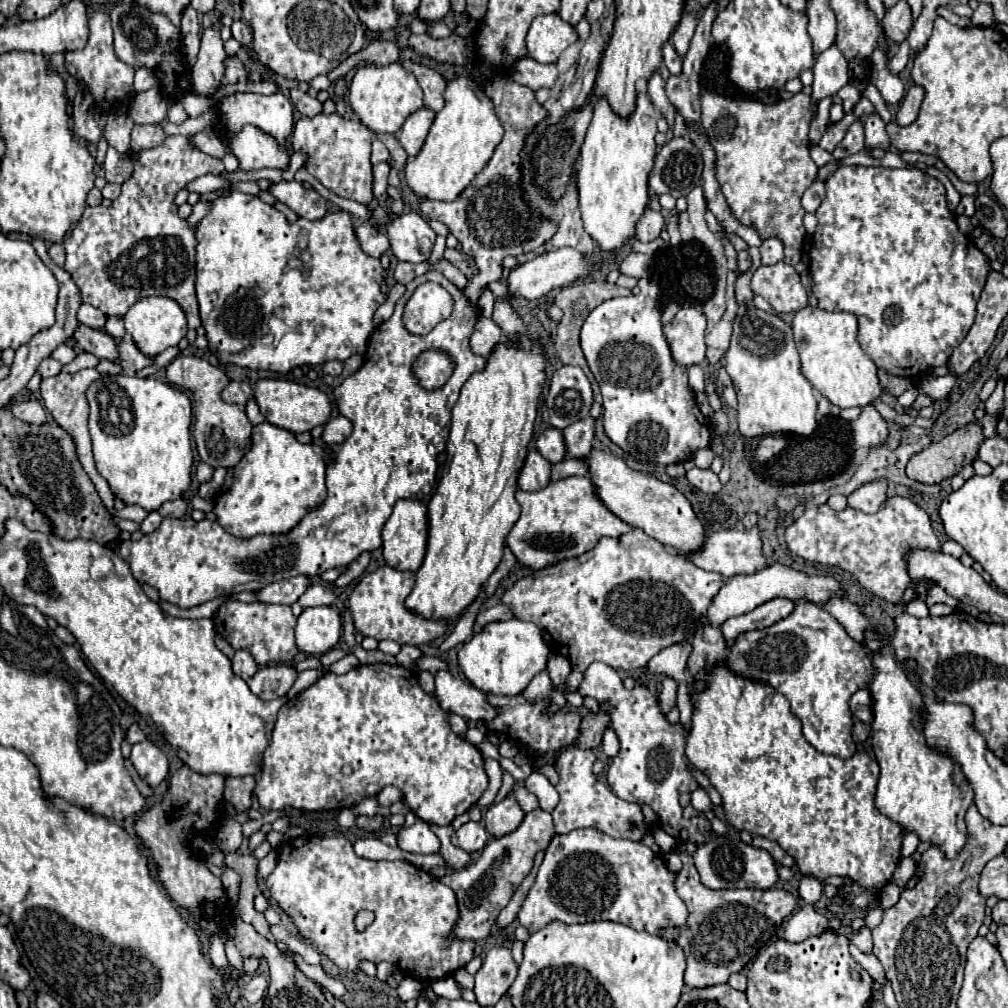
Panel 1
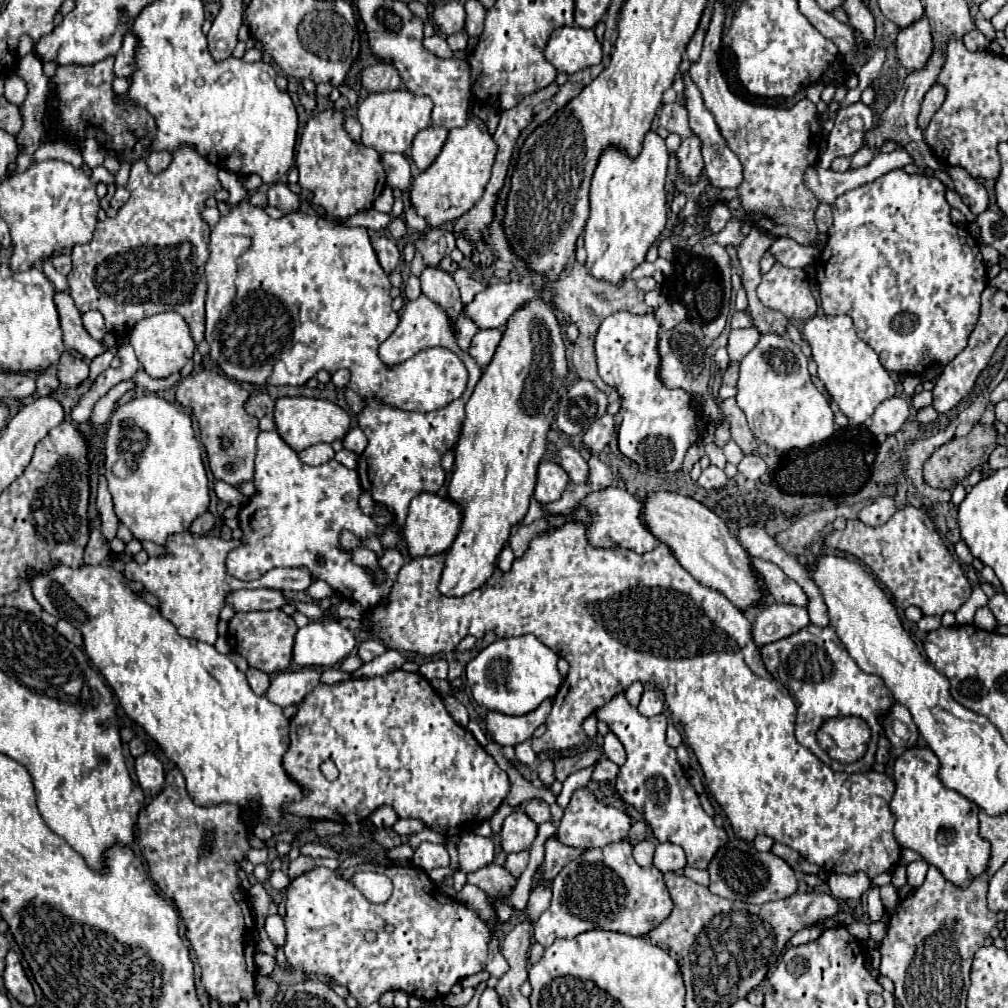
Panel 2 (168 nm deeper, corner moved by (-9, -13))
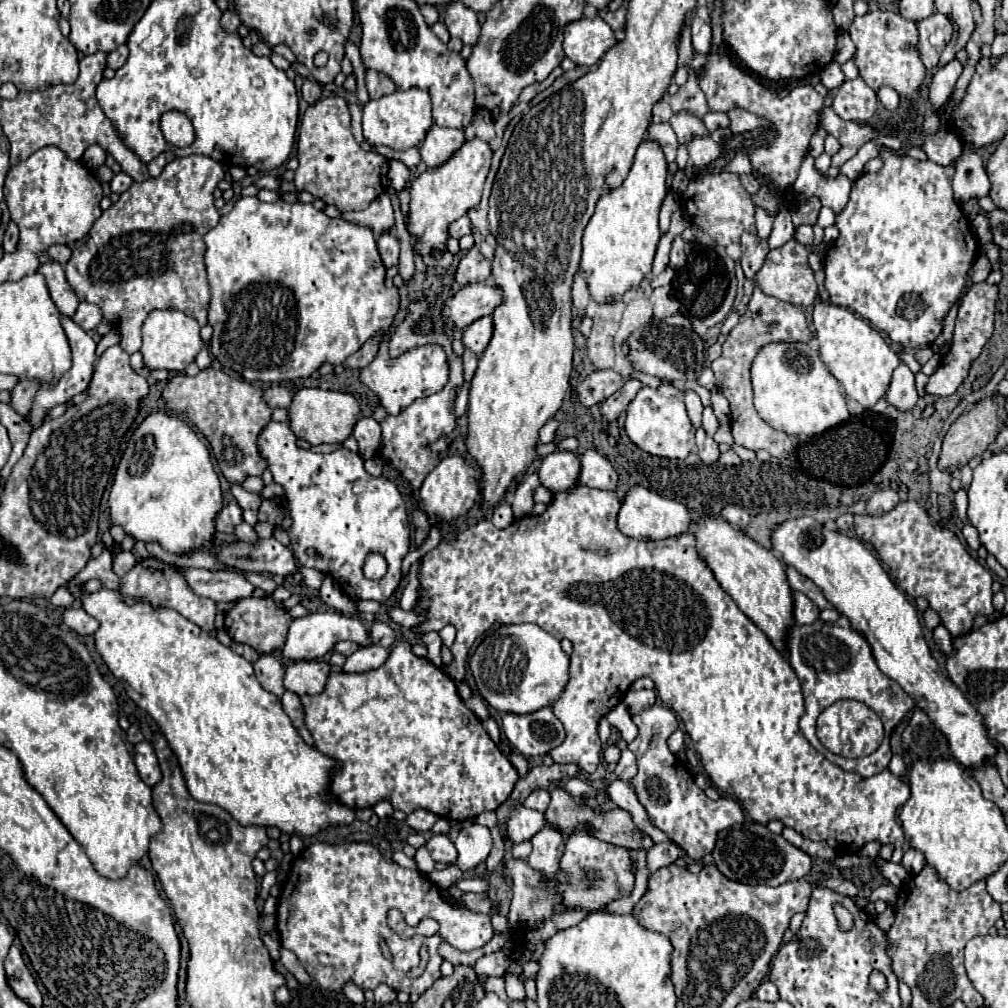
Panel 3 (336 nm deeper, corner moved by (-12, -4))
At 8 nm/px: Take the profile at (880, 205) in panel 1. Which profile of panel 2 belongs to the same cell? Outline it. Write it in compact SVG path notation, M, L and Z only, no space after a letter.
M890 170L884 176L876 178L874 182L868 182L864 186L858 186L850 192L846 192L844 196L840 196L834 204L832 204L832 214L834 214L834 222L828 230L828 242L826 248L820 252L818 260L816 260L816 276L820 282L820 298L822 298L822 308L824 314L846 314L854 320L854 328L858 332L858 336L878 354L882 366L886 370L896 370L902 374L920 374L926 366L930 366L932 362L938 364L948 364L956 354L960 354L966 348L968 336L976 326L978 320L978 312L980 312L980 294L986 288L986 264L982 260L980 254L980 246L978 242L960 226L952 224L950 220L950 206L944 198L944 184L936 178L928 178L922 174L906 174L904 170Z

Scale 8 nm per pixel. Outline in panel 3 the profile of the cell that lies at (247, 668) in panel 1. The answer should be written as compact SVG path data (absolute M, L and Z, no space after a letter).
M261 655L255 663L255 677L259 679L259 683L263 685L263 689L267 689L269 693L275 693L277 697L283 695L283 667L281 663L273 657L273 655Z

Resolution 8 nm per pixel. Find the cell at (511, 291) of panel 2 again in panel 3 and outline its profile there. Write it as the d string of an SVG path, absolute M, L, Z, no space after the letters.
M471 283L453 297L445 297L441 305L441 317L447 327L469 327L473 321L493 315L503 303L503 291L491 283Z

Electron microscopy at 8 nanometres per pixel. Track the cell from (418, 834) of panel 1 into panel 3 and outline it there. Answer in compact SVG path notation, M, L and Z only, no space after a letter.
M431 835L425 847L429 849L433 861L453 863L455 857L457 857L457 849L455 849L453 841L447 835Z

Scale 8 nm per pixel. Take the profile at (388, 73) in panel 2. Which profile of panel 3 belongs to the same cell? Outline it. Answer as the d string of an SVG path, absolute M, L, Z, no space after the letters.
M373 69L367 71L365 83L367 83L367 89L369 89L369 97L371 97L371 99L383 97L383 95L393 93L393 91L397 89L395 83L393 83L385 73L379 73L379 71L373 71Z

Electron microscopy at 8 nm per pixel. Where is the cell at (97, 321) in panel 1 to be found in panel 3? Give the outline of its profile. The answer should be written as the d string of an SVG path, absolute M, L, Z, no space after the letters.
M85 301L79 303L77 313L75 313L75 317L73 317L73 321L75 321L81 329L85 329L85 331L95 329L95 327L101 323L101 319L103 319L103 311L101 311L97 305L85 303Z

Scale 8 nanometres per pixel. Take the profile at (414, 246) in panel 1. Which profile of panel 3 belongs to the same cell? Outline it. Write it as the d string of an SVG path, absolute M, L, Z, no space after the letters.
M467 215L459 217L457 221L453 221L453 223L449 225L449 237L453 237L453 239L461 239L461 237L467 235L467 233L471 233L471 221L469 221Z

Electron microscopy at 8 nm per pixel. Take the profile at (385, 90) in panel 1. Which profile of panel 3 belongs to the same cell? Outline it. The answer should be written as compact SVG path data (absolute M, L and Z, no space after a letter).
M397 89L391 95L371 99L363 107L363 135L369 143L387 145L391 149L409 149L423 141L427 129L433 125L431 95L425 89Z

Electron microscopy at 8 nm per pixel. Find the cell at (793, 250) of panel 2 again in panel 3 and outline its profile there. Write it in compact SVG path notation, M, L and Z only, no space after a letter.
M799 225L799 227L795 227L795 241L799 241L805 247L809 247L811 241L813 241L813 227L811 225Z

